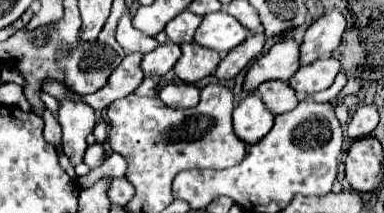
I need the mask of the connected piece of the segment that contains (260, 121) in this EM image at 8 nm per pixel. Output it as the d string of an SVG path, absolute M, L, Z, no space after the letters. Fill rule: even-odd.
M249 94L233 110L233 130L245 144L257 142L273 128L273 112L257 94Z

